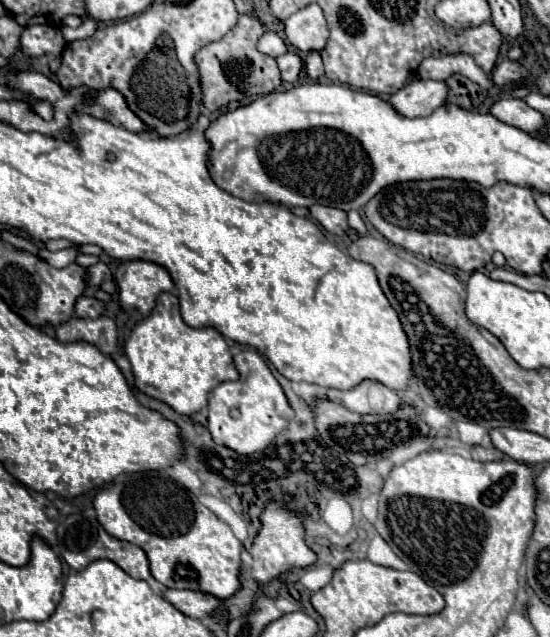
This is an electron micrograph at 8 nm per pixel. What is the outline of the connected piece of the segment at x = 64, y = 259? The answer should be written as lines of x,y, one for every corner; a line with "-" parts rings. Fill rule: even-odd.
77,246
59,250
59,252
49,252
47,248
41,248
41,250
39,250
39,256
41,256
43,260
47,260
49,264
53,264
53,268
65,268
65,266
69,266
71,262
75,262

